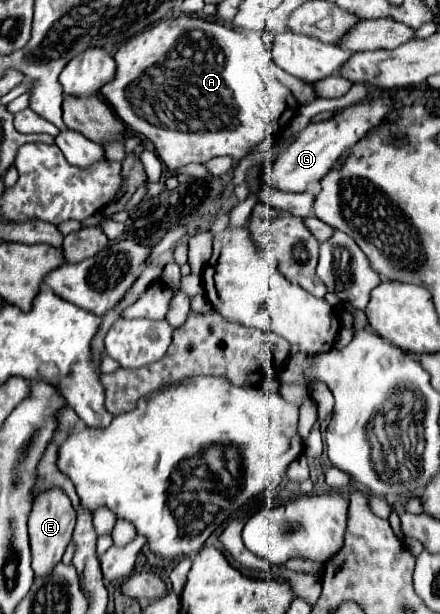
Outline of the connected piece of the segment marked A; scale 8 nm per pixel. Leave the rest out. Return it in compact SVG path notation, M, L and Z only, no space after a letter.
M191 16L161 20L129 38L117 50L115 62L117 76L101 88L101 94L131 130L153 142L157 156L169 170L191 162L203 164L217 156L231 156L237 162L267 136L279 136L297 110L291 90L269 72L271 54L249 50L249 36L243 30L219 22Z

